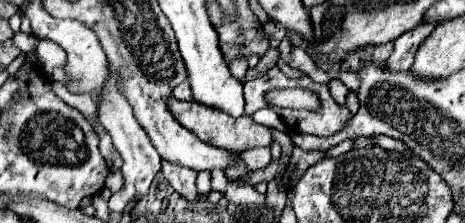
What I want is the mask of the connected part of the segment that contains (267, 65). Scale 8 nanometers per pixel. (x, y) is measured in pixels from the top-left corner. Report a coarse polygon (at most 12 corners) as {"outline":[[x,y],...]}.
{"outline":[[269,48],[257,66],[240,80],[262,76],[279,59],[278,48]]}

